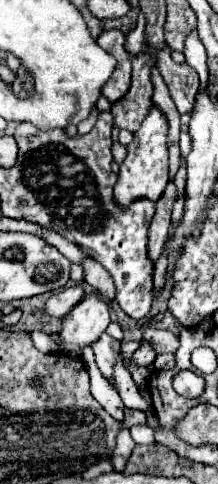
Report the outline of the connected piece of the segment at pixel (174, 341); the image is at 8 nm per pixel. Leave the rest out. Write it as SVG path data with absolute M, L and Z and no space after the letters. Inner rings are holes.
M146 329L140 343L150 343L154 347L156 355L174 353L178 349L178 335L164 331L164 329Z

